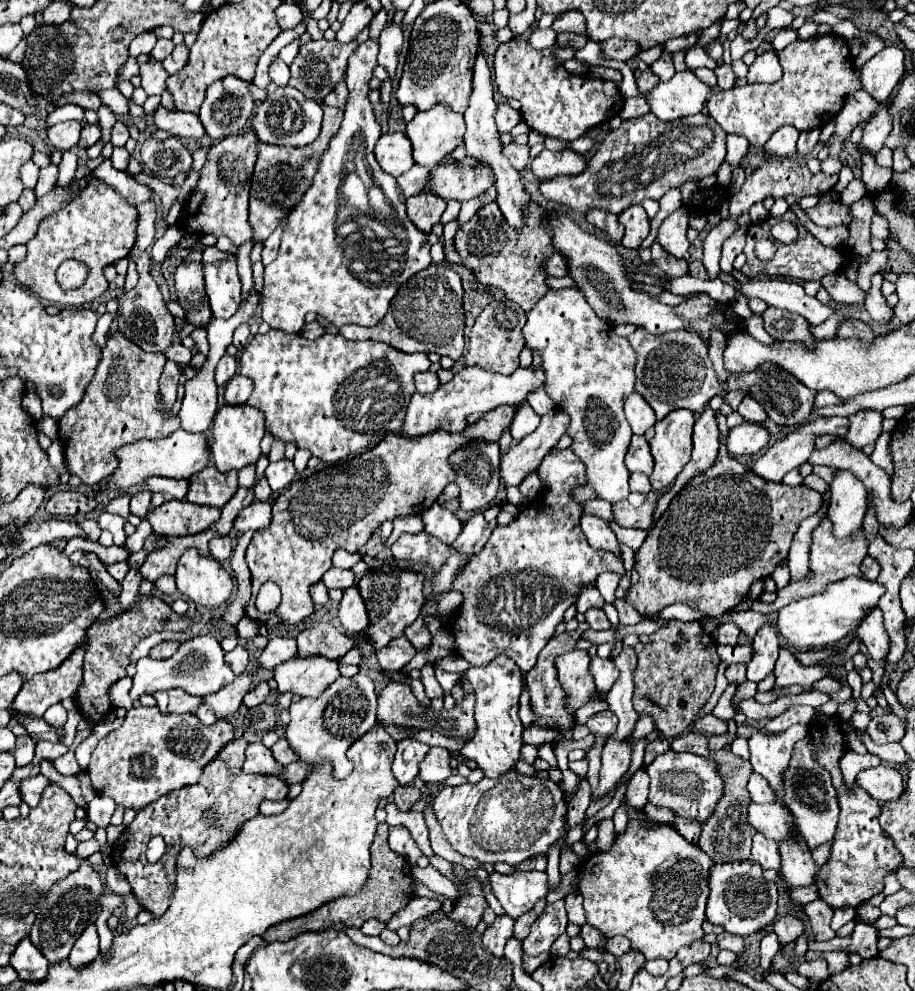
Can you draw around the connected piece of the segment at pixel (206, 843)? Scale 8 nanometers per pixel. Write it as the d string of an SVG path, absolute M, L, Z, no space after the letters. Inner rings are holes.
M234 740L228 746L224 746L224 750L218 754L216 762L208 764L204 768L204 774L200 778L200 782L196 786L188 786L184 790L174 790L172 794L166 794L164 798L148 804L148 808L140 810L134 818L134 822L124 830L124 834L118 838L118 842L114 844L112 850L112 862L114 866L126 876L126 880L132 886L132 892L136 896L136 900L140 902L140 906L148 912L152 912L154 916L162 916L168 906L170 906L170 898L175 889L176 879L176 854L180 854L180 850L184 846L190 846L194 850L194 854L210 854L212 850L216 850L216 846L220 846L220 842L224 842L224 838L228 838L228 834L232 834L232 830L236 830L236 826L240 826L240 822L254 818L258 814L258 806L262 800L284 800L288 794L288 786L272 776L262 776L262 774L244 774L242 772L242 762L244 762L244 752L248 748L248 740ZM154 836L162 836L168 844L166 854L156 862L150 864L144 856L146 852L146 844L150 838Z

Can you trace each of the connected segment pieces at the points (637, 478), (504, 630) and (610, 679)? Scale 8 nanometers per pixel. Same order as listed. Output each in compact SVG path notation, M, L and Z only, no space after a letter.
M632 472L630 474L630 490L632 492L642 492L642 494L652 492L652 486L650 486L648 476L642 474L642 472Z
M570 448L552 450L540 464L538 476L544 484L540 502L526 506L526 510L520 512L520 516L512 524L496 526L484 550L466 564L452 586L454 590L464 594L464 604L458 608L456 616L452 616L446 628L454 632L460 656L472 666L486 666L498 654L506 654L526 674L534 668L538 654L554 634L564 612L572 604L576 604L582 586L594 586L596 578L604 572L618 572L620 576L626 574L624 564L614 552L590 548L584 532L580 530L582 504L572 498L574 488L586 484L586 466L580 462L580 458Z
M594 656L592 662L590 662L590 670L592 670L594 682L596 682L596 690L602 692L602 694L606 694L612 688L612 684L616 682L616 678L618 678L618 670L612 664L610 658Z

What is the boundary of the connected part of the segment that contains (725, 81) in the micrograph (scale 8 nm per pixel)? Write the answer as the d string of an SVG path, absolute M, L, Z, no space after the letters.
M726 62L718 64L718 66L714 68L714 74L718 76L718 88L720 88L720 90L732 90L736 76L734 76L730 64L726 64Z

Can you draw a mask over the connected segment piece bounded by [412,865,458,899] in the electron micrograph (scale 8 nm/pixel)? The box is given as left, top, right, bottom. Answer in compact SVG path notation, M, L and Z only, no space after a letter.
M417 865L412 866L412 876L420 880L436 894L446 896L449 899L455 899L458 895L457 888L453 882L442 876L430 865L423 870L420 870Z

